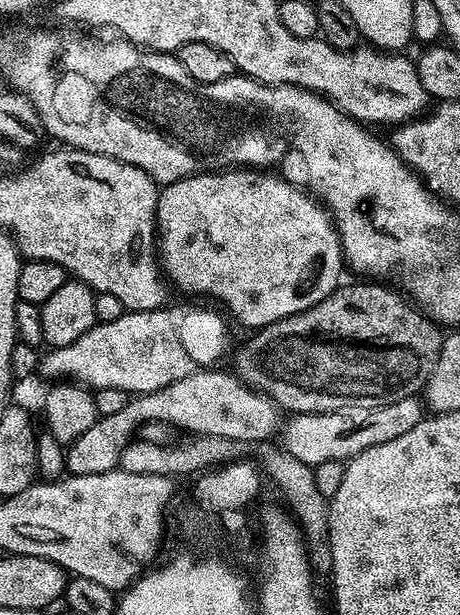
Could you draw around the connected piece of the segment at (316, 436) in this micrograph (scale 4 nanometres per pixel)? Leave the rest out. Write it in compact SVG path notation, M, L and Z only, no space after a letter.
M418 395L389 402L389 406L349 406L338 412L305 412L292 415L288 424L286 421L281 444L289 454L293 454L293 458L312 466L331 464L334 460L346 462L381 442L409 434L409 430L424 418L425 404Z

